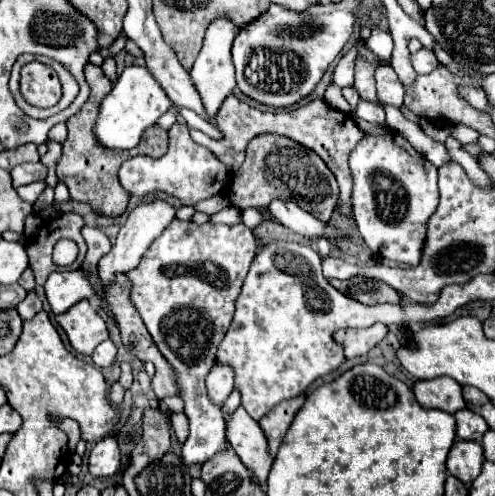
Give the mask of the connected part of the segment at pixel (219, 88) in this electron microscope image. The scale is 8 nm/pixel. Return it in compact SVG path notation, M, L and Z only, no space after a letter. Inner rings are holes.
M218 18L214 24L210 24L208 32L206 32L206 38L204 38L204 46L190 70L190 78L202 98L202 104L204 104L204 110L206 110L206 116L214 118L220 104L224 102L224 98L234 90L236 86L236 80L234 80L234 64L230 60L230 48L232 48L232 40L234 40L236 32L234 32L234 26L230 24L230 20L226 18Z

